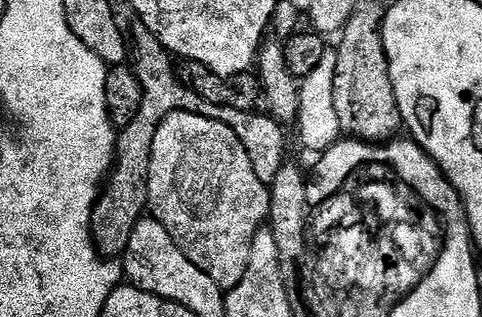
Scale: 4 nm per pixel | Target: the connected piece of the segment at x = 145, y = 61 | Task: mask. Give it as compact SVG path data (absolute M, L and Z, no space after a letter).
M133 19L132 32L130 28L130 44L134 49L134 67L137 76L144 83L147 103L144 109L136 115L134 123L123 129L122 136L128 141L121 143L118 148L118 171L115 173L116 184L120 188L109 187L96 203L92 212L92 233L101 255L106 258L120 258L128 251L130 238L134 238L134 230L140 220L145 219L149 211L148 201L148 162L152 158L152 139L157 126L171 112L196 112L199 116L209 116L212 120L221 120L224 124L232 125L238 138L246 146L256 172L265 178L274 178L281 168L285 167L284 132L285 125L271 115L260 116L259 111L239 112L230 106L218 106L209 100L204 100L183 79L176 77L173 57L164 43L145 26L143 20Z

